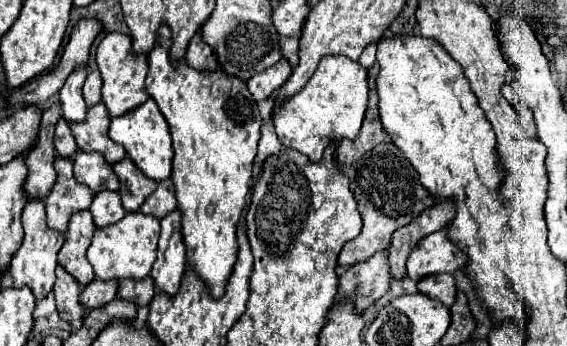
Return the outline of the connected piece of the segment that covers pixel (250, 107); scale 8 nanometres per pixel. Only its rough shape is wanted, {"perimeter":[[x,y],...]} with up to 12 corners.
{"perimeter":[[173,66],[145,86],[169,122],[179,210],[151,278],[187,262],[213,298],[237,258],[261,116],[245,80]]}

